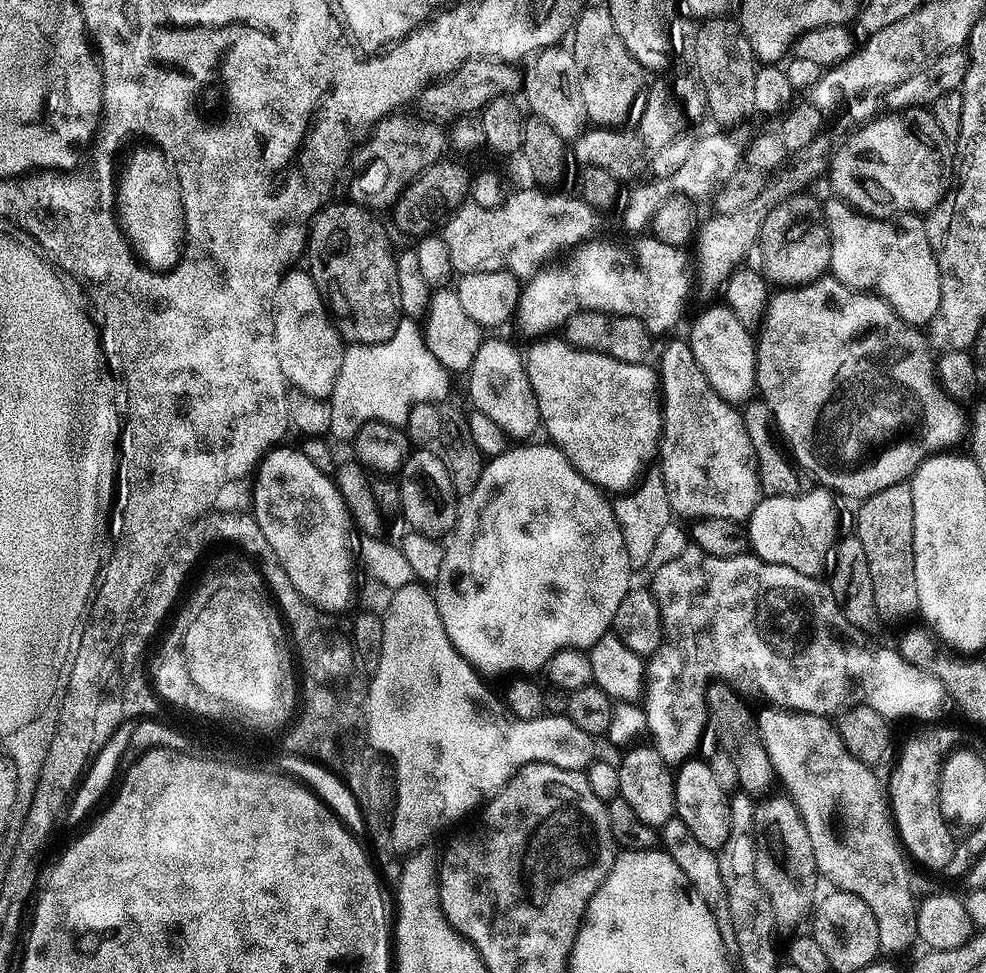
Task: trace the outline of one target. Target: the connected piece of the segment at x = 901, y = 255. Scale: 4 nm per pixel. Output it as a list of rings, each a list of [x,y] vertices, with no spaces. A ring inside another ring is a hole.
[[[831,198],[824,200],[824,224],[828,228],[830,238],[830,272],[848,288],[857,292],[871,292],[886,301],[902,317],[913,326],[927,325],[940,301],[940,276],[934,253],[934,244],[928,241],[928,232],[919,215],[908,214],[899,222],[888,218],[866,216],[851,208],[845,200]]]

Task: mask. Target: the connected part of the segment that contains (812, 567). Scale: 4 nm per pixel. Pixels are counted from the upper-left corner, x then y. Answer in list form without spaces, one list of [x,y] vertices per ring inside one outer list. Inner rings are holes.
[[[819,486],[813,489],[813,492],[801,491],[798,496],[764,496],[756,503],[755,510],[747,518],[746,531],[751,551],[759,560],[790,566],[790,570],[798,570],[798,574],[814,577],[819,577],[820,571],[829,567],[830,557],[841,535],[840,520],[836,517],[837,497],[829,489]]]

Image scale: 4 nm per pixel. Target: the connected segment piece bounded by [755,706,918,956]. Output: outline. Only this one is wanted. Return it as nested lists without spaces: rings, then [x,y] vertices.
[[[764,706],[764,709],[755,713],[757,729],[760,732],[762,744],[769,754],[770,762],[773,763],[775,779],[781,784],[784,783],[783,791],[795,802],[796,808],[800,812],[802,822],[806,826],[806,834],[810,834],[810,846],[814,846],[814,862],[816,863],[816,871],[821,877],[824,876],[829,880],[833,889],[841,892],[849,892],[858,898],[862,898],[862,902],[866,902],[866,906],[870,906],[870,914],[874,914],[874,922],[878,924],[878,942],[880,943],[880,952],[896,956],[899,952],[904,952],[913,943],[917,943],[916,935],[916,910],[918,907],[917,897],[912,897],[912,888],[908,885],[908,864],[905,853],[902,851],[902,845],[896,834],[896,826],[892,818],[892,809],[889,805],[885,789],[882,787],[882,780],[875,776],[873,769],[869,765],[862,763],[858,758],[854,758],[854,754],[850,754],[846,750],[846,746],[842,742],[840,732],[836,728],[835,723],[829,717],[819,716],[818,714],[810,714],[809,712],[789,712],[787,708],[777,708],[775,706]]]

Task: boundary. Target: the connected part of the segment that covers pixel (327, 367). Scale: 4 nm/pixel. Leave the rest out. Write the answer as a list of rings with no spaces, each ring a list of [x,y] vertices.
[[[289,270],[278,282],[270,301],[272,333],[278,366],[293,389],[308,395],[328,398],[346,349],[336,325],[324,307],[324,299],[306,270]]]

